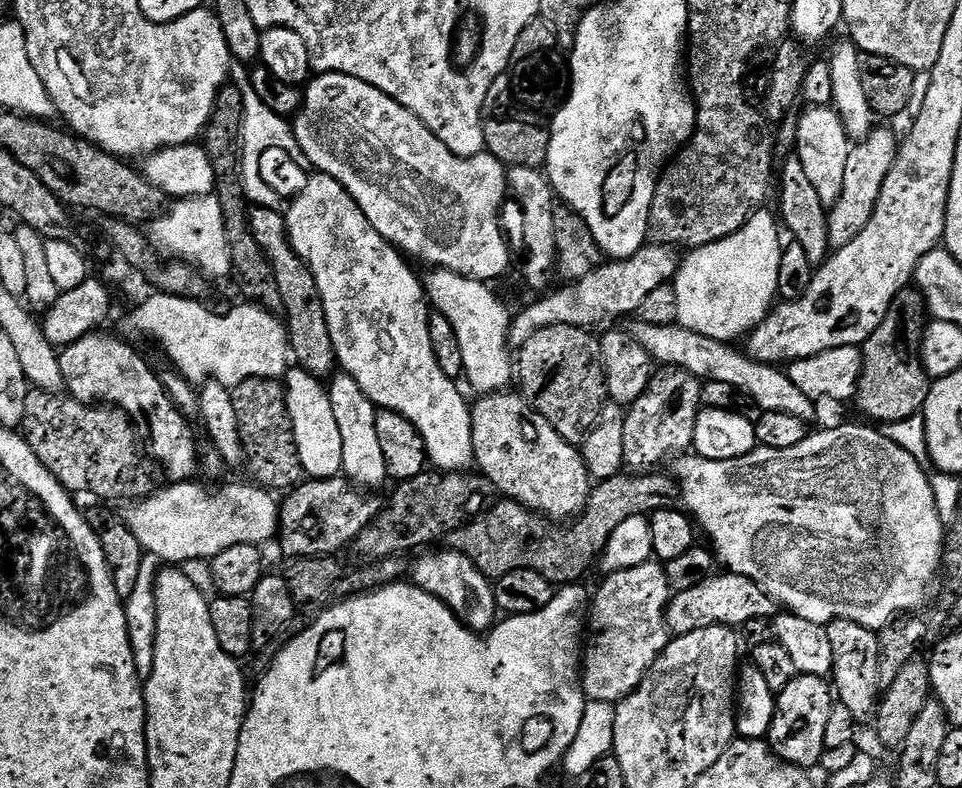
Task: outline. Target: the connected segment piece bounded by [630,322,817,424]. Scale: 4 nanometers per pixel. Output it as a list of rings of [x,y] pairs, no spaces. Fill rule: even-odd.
[[[636,322],[630,328],[632,337],[637,340],[653,361],[660,366],[684,368],[690,374],[694,374],[702,382],[713,380],[714,382],[726,382],[726,386],[734,386],[742,390],[747,396],[751,396],[761,412],[781,412],[782,414],[794,414],[803,422],[810,424],[816,416],[817,405],[810,400],[790,382],[787,371],[781,370],[774,364],[763,364],[752,359],[747,351],[740,352],[731,343],[706,338],[702,334],[694,334],[694,330],[686,330],[679,324],[645,324]]]

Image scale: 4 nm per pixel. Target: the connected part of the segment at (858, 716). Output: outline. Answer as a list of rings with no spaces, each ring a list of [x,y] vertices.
[[[833,620],[827,625],[830,647],[834,649],[834,666],[830,677],[834,685],[835,699],[858,722],[871,721],[880,705],[882,685],[880,682],[880,638],[873,629],[858,626],[858,622],[849,620]]]

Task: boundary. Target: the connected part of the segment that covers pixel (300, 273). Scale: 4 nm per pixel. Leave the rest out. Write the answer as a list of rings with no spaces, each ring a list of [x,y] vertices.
[[[252,204],[248,208],[248,221],[258,246],[272,263],[274,278],[278,278],[278,291],[282,294],[283,319],[288,330],[288,346],[301,369],[317,378],[328,378],[337,371],[334,342],[330,342],[330,326],[326,326],[326,310],[322,306],[322,294],[318,294],[318,282],[314,274],[294,250],[288,237],[288,221],[283,211]]]

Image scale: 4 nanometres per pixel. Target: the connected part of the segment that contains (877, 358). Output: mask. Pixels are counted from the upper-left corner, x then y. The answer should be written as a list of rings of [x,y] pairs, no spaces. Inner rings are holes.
[[[891,319],[884,320],[862,346],[864,365],[854,397],[854,404],[869,416],[867,419],[877,420],[872,422],[880,426],[921,415],[930,387],[930,377],[924,371],[924,361],[920,358],[921,337],[892,336],[892,323]]]

